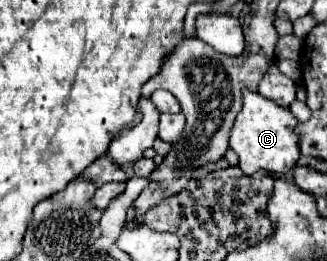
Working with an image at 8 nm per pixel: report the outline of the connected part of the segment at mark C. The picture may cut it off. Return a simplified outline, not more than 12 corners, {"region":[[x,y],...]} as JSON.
{"region":[[244,90],[230,134],[240,170],[286,174],[300,158],[298,120]]}

